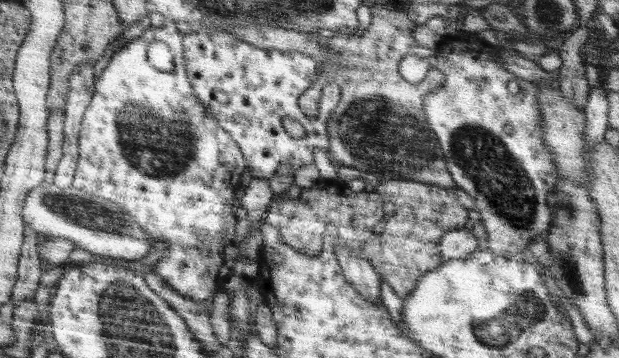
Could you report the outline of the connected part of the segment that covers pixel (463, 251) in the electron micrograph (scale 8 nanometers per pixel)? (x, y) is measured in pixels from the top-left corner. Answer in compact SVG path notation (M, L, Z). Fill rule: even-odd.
M465 228L450 231L439 239L437 250L441 252L441 264L452 259L461 259L471 255L479 249L478 238L472 231L465 231Z

